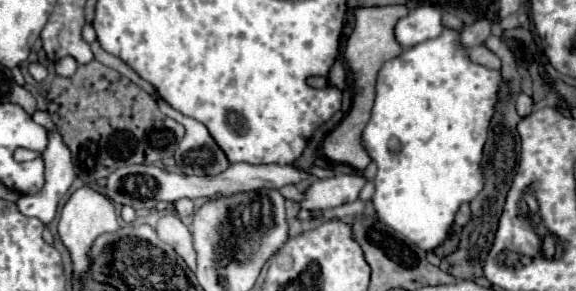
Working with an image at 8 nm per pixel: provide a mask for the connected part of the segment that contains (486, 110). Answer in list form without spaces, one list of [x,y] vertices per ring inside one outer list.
[[[445,29],[437,39],[419,43],[399,57],[385,61],[377,75],[375,105],[361,135],[363,149],[377,165],[371,203],[381,223],[391,231],[401,233],[423,251],[433,251],[447,239],[457,209],[463,203],[473,201],[485,187],[481,159],[489,121],[491,115],[495,115],[495,103],[499,101],[499,83],[501,71],[473,63],[455,29]]]

